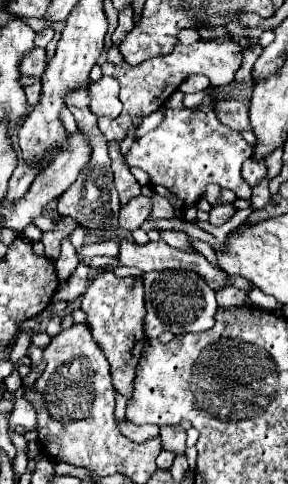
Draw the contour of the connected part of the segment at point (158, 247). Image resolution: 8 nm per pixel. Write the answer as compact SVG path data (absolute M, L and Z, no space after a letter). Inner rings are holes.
M121 241L121 251L117 255L119 265L137 267L139 271L163 271L163 269L193 269L199 273L213 291L229 285L227 275L211 265L201 253L171 249L163 241L149 241L147 245L137 245L131 241Z

